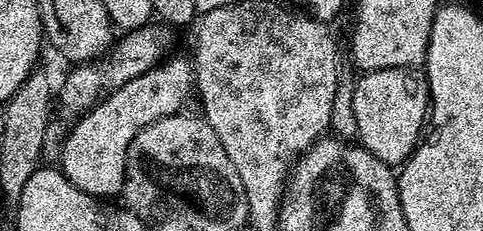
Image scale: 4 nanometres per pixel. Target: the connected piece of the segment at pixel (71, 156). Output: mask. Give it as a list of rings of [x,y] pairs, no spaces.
[[[170,56],[161,62],[160,65],[153,66],[143,75],[123,83],[123,87],[112,90],[100,103],[92,106],[84,114],[85,117],[69,133],[69,138],[65,141],[65,146],[61,149],[61,162],[59,168],[65,174],[66,179],[79,191],[98,199],[113,199],[113,196],[120,194],[125,187],[125,164],[127,163],[127,151],[129,144],[139,135],[143,127],[155,123],[161,117],[170,117],[182,112],[185,105],[185,88],[192,86],[195,81],[193,63],[188,56]]]

